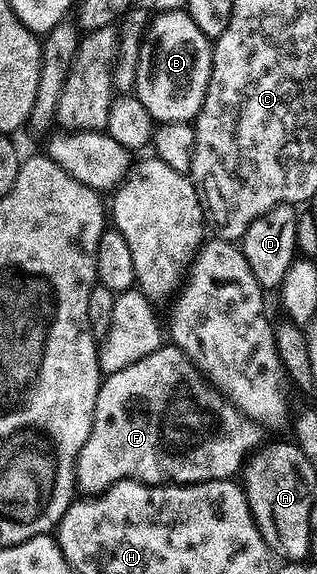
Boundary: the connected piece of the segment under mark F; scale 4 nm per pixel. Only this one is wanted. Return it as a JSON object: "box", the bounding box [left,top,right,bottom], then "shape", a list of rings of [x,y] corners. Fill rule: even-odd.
{"box":[75,344,264,496],"shape":[[[164,344],[157,352],[137,360],[137,364],[129,364],[129,368],[121,368],[121,372],[113,372],[106,375],[99,383],[97,392],[97,404],[93,408],[93,424],[85,444],[75,461],[75,480],[80,491],[88,495],[95,496],[107,490],[114,482],[124,480],[134,480],[145,482],[149,486],[167,484],[190,484],[193,482],[218,482],[220,480],[231,480],[242,471],[246,461],[257,450],[260,449],[264,441],[264,428],[254,418],[248,414],[237,416],[229,410],[229,424],[221,428],[221,432],[215,436],[213,444],[179,444],[179,428],[167,428],[167,444],[169,444],[169,454],[165,456],[163,448],[157,448],[161,444],[163,436],[163,394],[169,392],[169,384],[183,374],[185,364],[183,358],[187,354],[174,344]]]}

